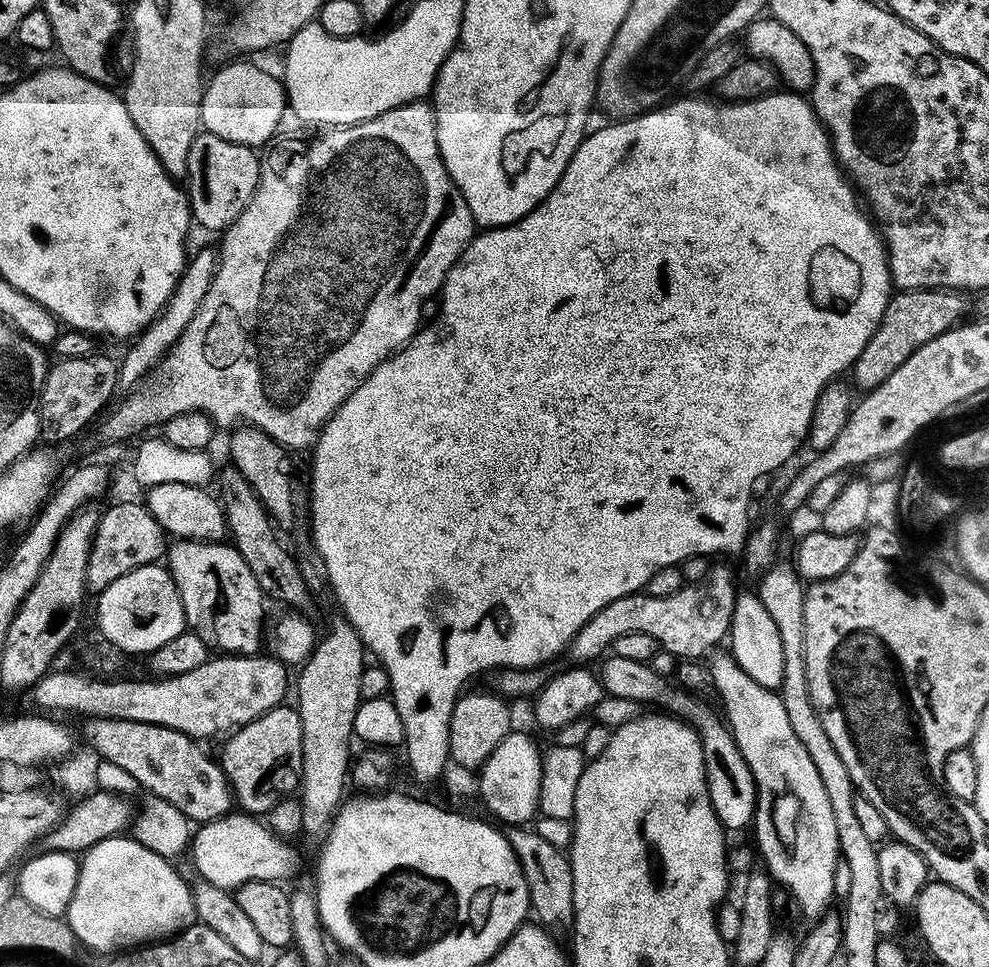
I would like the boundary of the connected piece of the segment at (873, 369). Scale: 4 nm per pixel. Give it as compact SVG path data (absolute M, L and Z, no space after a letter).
M927 288L914 292L897 291L889 299L870 342L866 342L862 354L858 354L855 364L852 365L851 383L856 388L860 387L860 392L864 394L881 386L919 347L925 346L931 339L938 338L949 328L955 328L965 319L964 311L970 308L970 304L963 299L967 300L959 291L946 288Z

